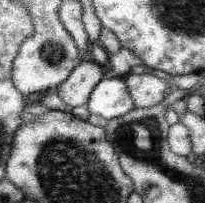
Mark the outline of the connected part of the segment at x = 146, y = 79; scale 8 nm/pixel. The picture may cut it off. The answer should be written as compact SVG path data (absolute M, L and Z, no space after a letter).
M130 74L124 79L135 108L153 107L161 103L169 92L169 83L153 74Z

